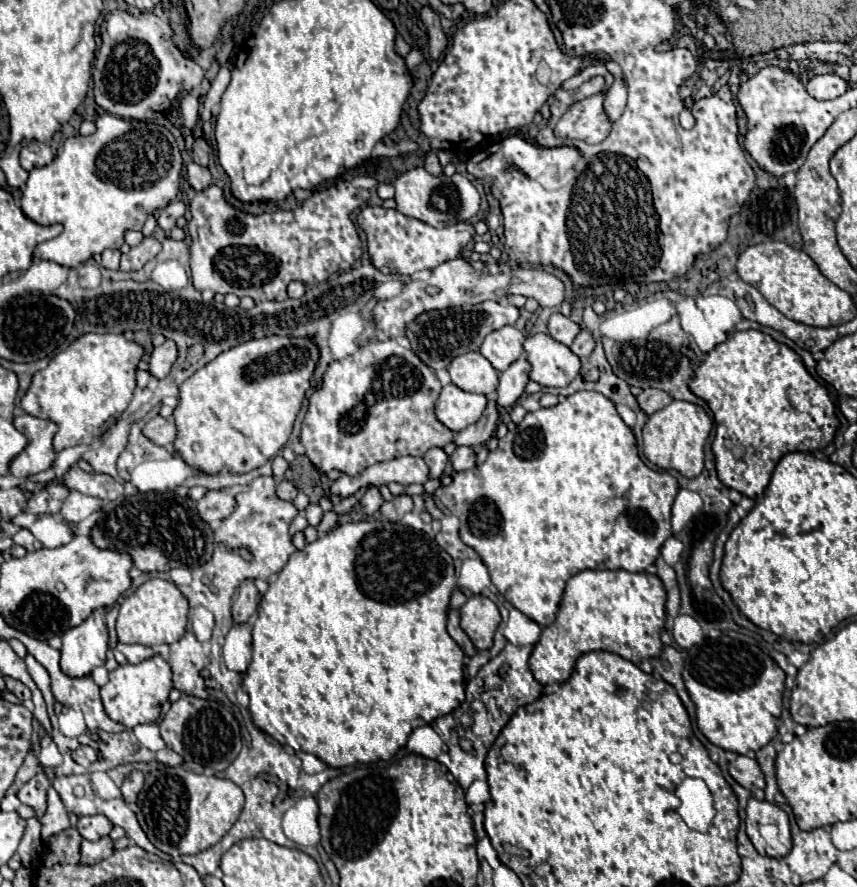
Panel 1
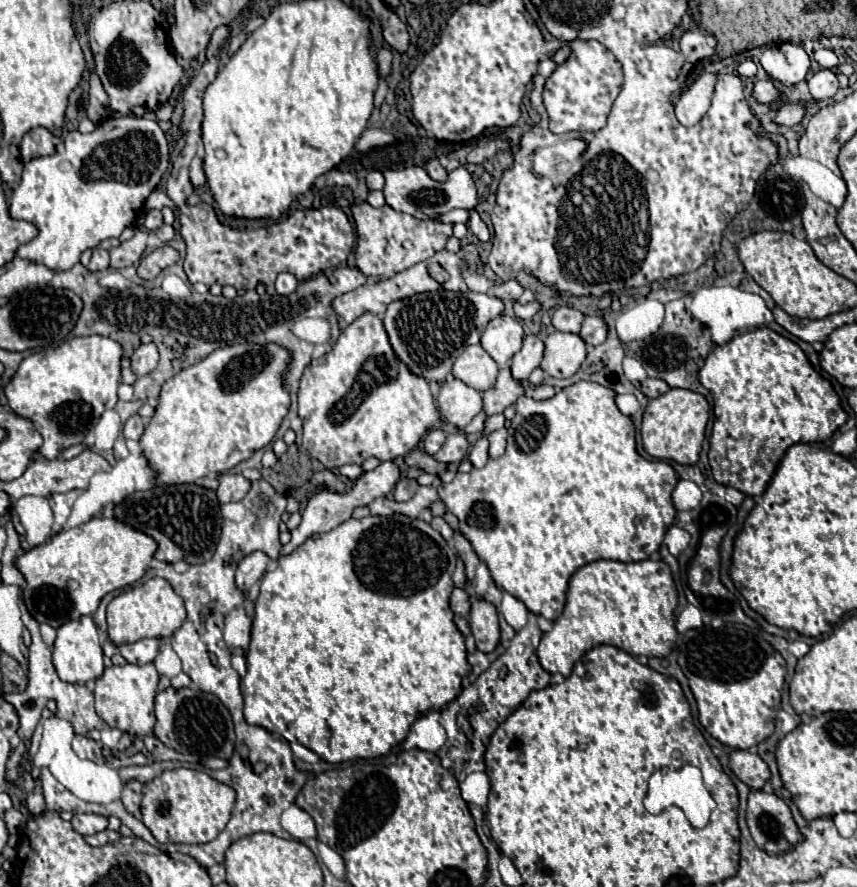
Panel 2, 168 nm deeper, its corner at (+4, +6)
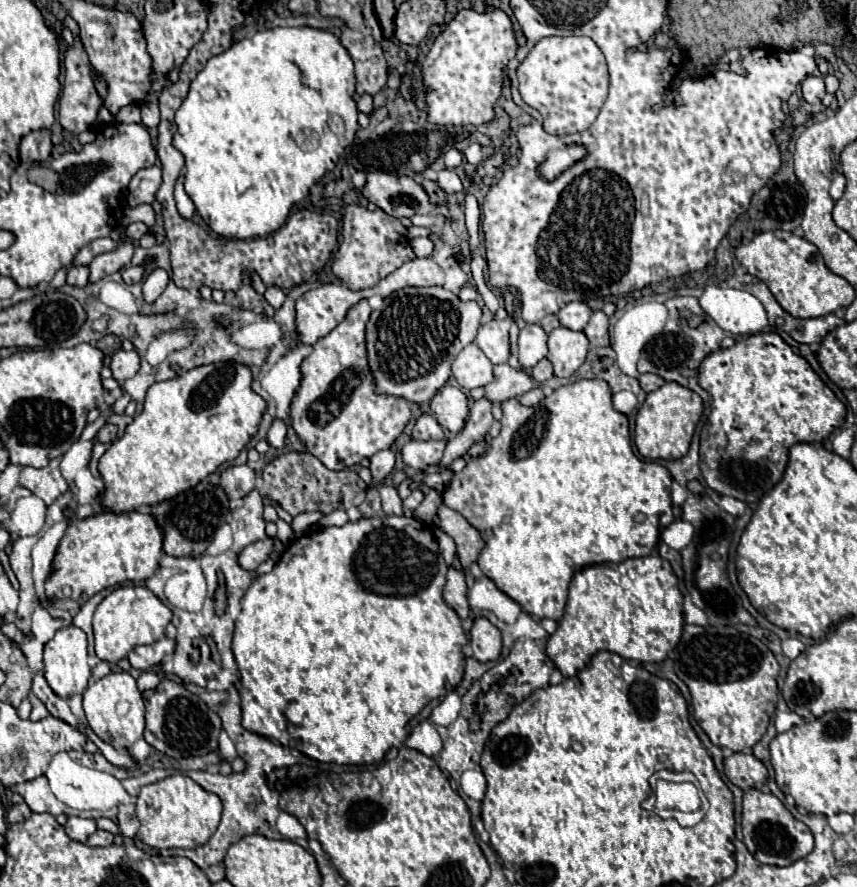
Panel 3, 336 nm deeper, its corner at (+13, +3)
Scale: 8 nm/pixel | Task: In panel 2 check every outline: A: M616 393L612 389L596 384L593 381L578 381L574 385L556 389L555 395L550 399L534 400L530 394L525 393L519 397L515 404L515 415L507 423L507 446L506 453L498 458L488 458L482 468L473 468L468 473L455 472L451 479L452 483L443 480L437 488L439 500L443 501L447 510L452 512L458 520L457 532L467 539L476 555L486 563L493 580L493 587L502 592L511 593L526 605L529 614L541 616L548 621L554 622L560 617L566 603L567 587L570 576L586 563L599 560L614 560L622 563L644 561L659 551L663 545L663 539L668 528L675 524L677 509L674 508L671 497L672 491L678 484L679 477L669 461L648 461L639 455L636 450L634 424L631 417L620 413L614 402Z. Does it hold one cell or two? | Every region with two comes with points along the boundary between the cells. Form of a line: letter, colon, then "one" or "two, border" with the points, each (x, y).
A: one

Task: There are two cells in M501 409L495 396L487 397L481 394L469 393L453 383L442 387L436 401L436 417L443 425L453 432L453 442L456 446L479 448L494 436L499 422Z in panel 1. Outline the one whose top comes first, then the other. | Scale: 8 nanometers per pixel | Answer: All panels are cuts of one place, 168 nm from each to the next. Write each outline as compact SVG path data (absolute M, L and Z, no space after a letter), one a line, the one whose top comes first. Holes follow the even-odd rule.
M450 383L442 387L436 401L436 417L453 434L456 434L480 419L486 408L487 400L487 396L469 393Z
M495 396L488 397L486 408L480 419L466 429L453 434L453 442L456 446L472 448L485 445L496 432L500 411L497 398Z

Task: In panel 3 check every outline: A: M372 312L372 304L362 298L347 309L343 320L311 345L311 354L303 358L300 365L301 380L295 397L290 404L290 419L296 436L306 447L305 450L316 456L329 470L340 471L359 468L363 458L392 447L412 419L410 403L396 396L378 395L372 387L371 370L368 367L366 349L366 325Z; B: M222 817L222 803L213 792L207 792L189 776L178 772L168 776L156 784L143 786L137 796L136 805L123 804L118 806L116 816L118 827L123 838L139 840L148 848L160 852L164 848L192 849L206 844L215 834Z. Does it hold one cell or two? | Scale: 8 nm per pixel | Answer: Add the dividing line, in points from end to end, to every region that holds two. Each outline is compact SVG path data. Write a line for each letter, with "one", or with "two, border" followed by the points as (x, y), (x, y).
A: one
B: two, border (135, 805), (134, 811), (139, 823), (138, 836)

